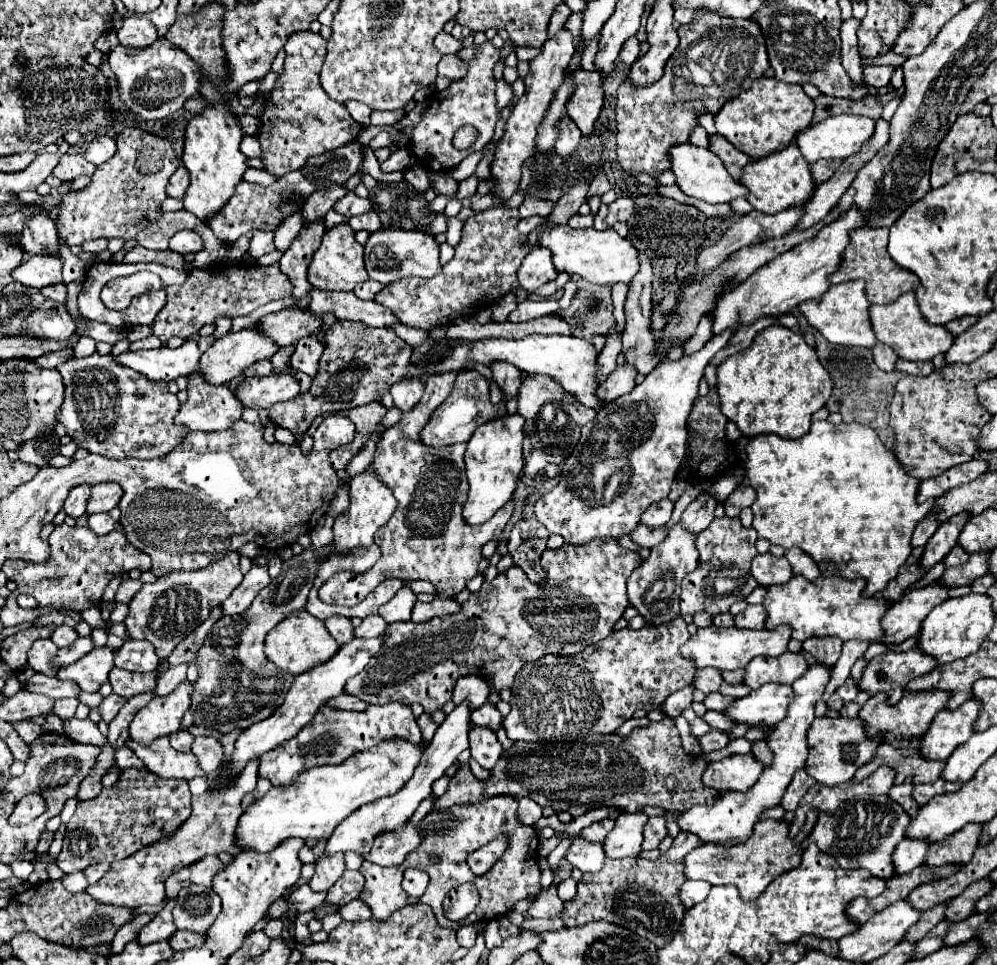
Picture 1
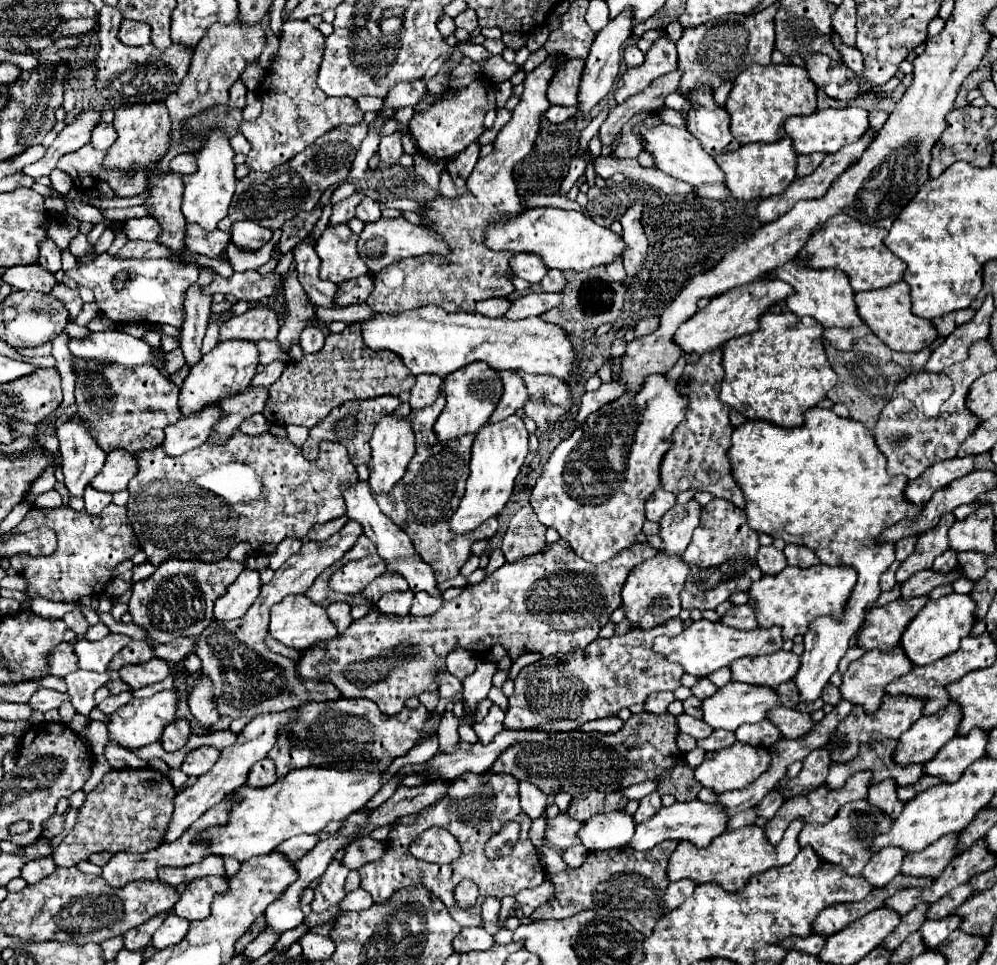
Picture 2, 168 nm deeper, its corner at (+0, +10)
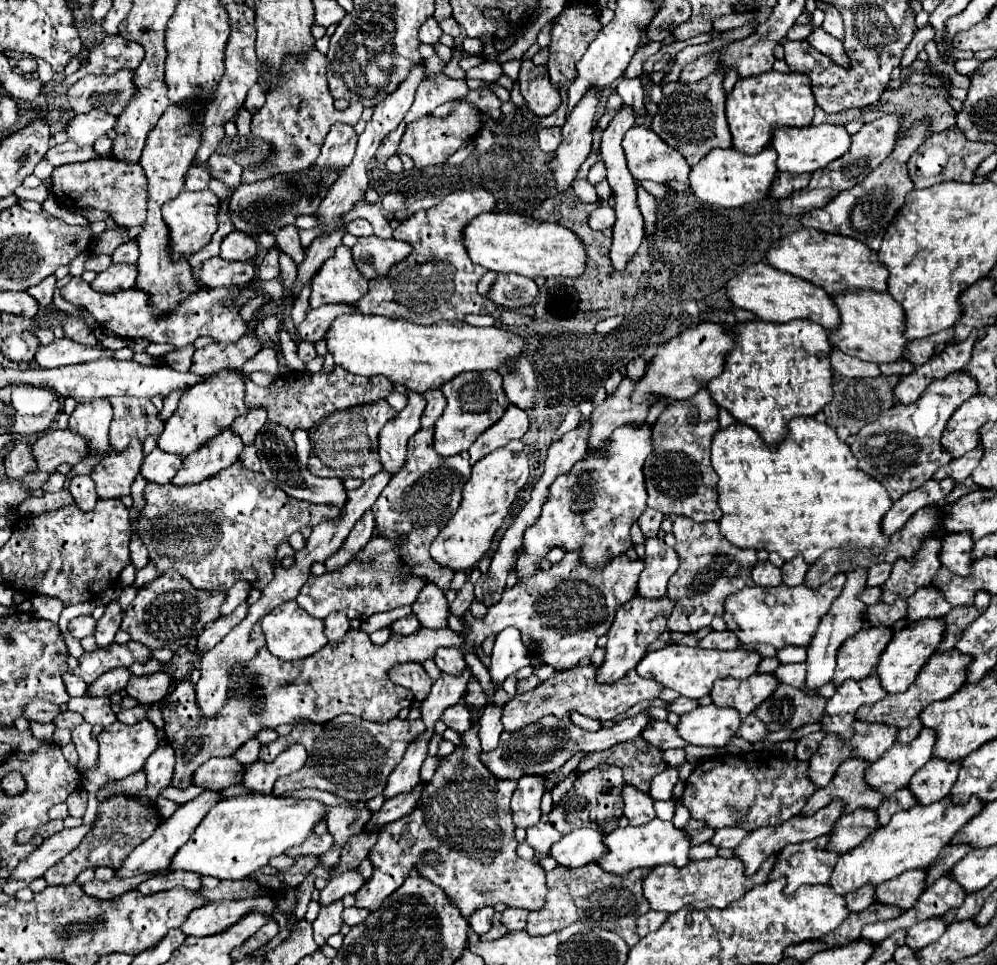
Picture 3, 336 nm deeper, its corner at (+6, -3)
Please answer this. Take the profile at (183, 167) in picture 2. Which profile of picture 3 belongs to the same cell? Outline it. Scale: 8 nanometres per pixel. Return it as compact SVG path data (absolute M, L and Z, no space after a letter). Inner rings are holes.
M191 166L185 176L185 188L187 190L205 190L209 180L211 180L209 170L205 170L201 166Z

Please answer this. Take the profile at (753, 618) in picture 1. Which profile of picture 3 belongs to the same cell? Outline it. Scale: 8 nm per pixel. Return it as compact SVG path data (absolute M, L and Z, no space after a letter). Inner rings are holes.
M731 630L725 632L709 632L703 640L699 640L699 648L715 648L715 650L735 650L739 646L737 636Z

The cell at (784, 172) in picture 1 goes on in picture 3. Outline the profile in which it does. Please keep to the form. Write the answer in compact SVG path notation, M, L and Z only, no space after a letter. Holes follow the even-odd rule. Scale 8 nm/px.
M717 148L717 150L711 150L697 166L691 168L689 186L693 194L705 204L739 208L749 202L759 202L769 194L771 182L777 172L775 160L777 160L777 154L773 148L765 148L755 156L741 154L735 148Z

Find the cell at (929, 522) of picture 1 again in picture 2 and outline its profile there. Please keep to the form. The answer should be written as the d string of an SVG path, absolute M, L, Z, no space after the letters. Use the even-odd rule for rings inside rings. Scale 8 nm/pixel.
M905 537L901 541L897 541L897 561L905 561L907 555L913 553L915 549L915 543L917 543L917 537Z

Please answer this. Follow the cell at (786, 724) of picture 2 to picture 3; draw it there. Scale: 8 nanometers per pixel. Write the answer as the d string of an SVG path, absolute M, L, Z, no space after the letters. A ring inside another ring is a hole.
M749 714L747 718L743 718L741 720L741 726L739 726L739 730L737 730L737 736L741 738L745 738L745 740L749 740L751 744L755 744L755 742L759 742L759 740L765 740L765 736L767 736L769 732L767 732L767 728L759 722L759 718L755 716L755 714Z

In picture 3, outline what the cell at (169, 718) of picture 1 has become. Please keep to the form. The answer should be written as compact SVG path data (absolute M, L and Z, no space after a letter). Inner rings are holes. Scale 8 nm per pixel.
M145 718L145 720L141 720L139 724L133 724L133 726L127 726L127 724L121 724L121 722L105 726L103 732L99 734L97 742L99 742L97 770L83 772L83 778L81 778L83 788L89 792L89 806L87 806L87 812L82 818L83 822L87 822L87 824L89 824L89 820L95 820L95 816L97 816L97 812L95 812L97 810L95 792L107 782L121 780L121 778L127 778L127 776L139 772L143 768L145 760L151 756L151 752L159 746L159 736L157 736L157 728Z

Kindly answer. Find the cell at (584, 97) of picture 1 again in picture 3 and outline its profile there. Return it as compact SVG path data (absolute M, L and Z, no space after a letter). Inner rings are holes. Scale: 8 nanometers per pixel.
M523 60L517 82L527 100L527 108L537 116L549 116L561 104L559 92L547 78L547 66L535 66L531 60Z

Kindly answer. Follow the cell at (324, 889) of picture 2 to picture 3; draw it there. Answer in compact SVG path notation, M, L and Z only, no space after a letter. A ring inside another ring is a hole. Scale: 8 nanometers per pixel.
M333 902L327 908L319 910L317 920L313 922L313 930L315 930L315 944L319 948L323 948L327 944L327 938L337 934L343 920L341 920L341 912L343 912L343 904L341 902Z

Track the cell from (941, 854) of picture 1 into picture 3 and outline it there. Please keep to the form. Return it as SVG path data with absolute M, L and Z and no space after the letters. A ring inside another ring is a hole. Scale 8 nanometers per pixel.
M909 870L875 888L875 902L909 910L921 896L925 886L925 870Z

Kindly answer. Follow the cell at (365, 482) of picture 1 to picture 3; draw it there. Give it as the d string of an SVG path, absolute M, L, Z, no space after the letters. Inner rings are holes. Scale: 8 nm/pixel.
M407 392L407 406L391 418L379 434L379 456L383 468L395 474L407 456L407 440L419 430L419 418L425 408L423 394Z

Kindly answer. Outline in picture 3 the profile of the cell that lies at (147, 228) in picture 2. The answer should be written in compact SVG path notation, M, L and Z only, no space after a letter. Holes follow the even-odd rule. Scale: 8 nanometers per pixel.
M135 240L121 244L111 256L113 264L137 264L137 258L139 258L139 250L137 250Z

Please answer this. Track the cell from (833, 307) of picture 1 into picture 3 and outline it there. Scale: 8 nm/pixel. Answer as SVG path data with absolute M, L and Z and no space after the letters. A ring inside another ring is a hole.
M765 262L753 264L749 270L737 274L737 278L725 282L725 292L731 304L753 312L765 322L789 322L795 318L805 318L821 324L825 330L835 330L839 326L837 306L833 304L831 296L825 294L825 290L809 282L801 282L801 278L793 278L793 274L785 274L773 266L767 266Z

